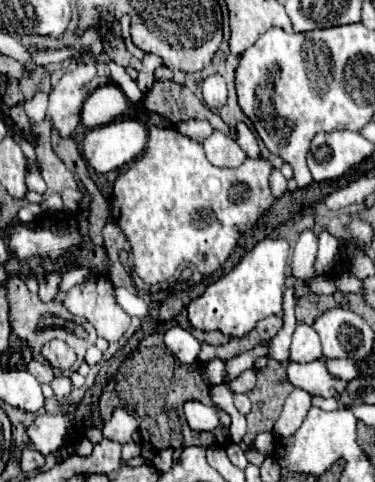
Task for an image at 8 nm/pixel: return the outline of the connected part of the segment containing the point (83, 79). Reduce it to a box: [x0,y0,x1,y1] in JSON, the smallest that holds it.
[47,63,97,137]

